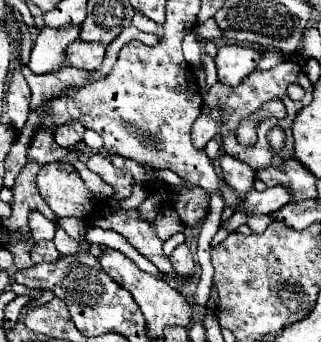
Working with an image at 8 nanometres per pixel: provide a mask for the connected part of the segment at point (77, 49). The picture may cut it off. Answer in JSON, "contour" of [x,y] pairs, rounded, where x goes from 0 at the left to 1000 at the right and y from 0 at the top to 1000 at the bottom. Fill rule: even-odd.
{"contour":[[[240,114],[202,143],[202,167],[227,196],[246,196],[246,202],[265,202],[265,208],[296,208],[321,184],[327,132],[265,126],[265,120]]]}

